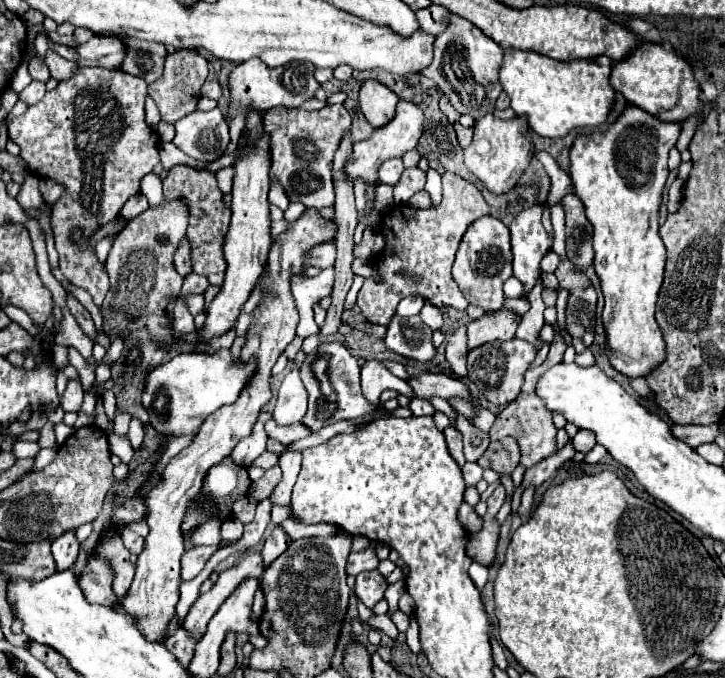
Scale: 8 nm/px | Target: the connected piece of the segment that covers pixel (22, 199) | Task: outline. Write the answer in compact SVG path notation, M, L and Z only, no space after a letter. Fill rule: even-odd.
M28 175L24 185L22 185L22 191L20 195L16 197L16 201L24 207L24 209L40 209L44 205L44 197L38 189L38 177L34 175Z

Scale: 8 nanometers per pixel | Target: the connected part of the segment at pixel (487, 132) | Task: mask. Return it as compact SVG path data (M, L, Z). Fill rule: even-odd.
M486 115L474 125L474 141L464 149L466 167L484 183L484 187L496 195L508 193L514 189L524 169L532 159L532 143L526 137L528 125L526 119L514 117L510 121L496 119L494 115Z

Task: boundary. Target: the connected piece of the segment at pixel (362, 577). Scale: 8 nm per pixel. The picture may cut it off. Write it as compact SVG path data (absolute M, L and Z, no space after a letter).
M378 569L360 573L360 575L356 577L354 593L356 593L356 597L358 597L368 609L372 609L372 607L384 597L386 589L388 589L386 577L384 577Z

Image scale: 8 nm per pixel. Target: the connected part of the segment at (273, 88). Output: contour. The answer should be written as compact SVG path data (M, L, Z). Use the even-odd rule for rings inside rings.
M250 59L240 63L232 73L230 73L230 89L232 89L232 99L230 99L230 135L232 135L232 145L238 141L238 135L242 133L246 113L250 109L256 111L268 111L272 107L300 107L304 101L314 99L316 91L320 89L320 83L314 79L314 65L308 61L292 61L290 65L282 67L268 67L262 65L258 59Z

